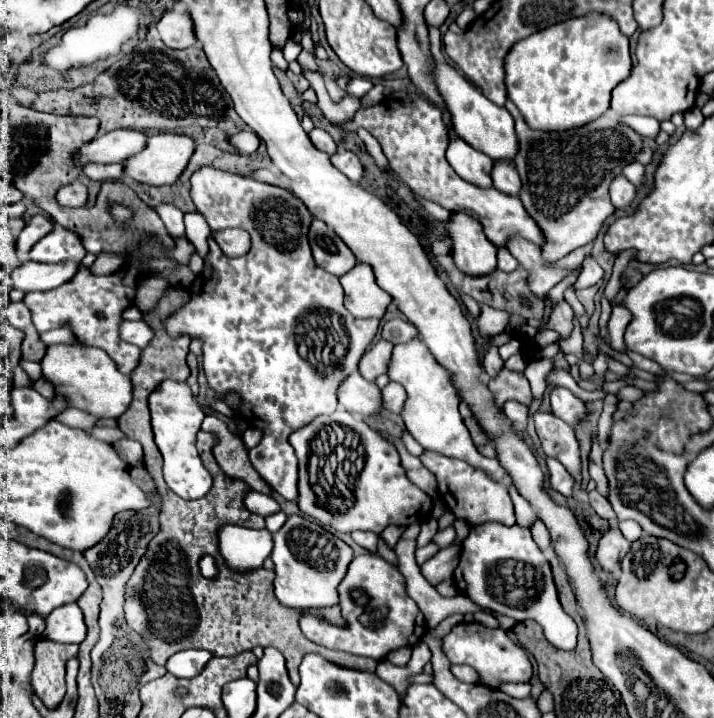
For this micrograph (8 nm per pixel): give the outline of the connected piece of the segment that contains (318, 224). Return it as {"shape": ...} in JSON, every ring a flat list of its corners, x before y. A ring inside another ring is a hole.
{"shape":[[313,218,311,222,309,244,315,262,335,276,343,276,357,264,357,258,347,244,343,244,343,240,339,240,339,236,335,236,335,232,331,232,331,228,327,228,327,224,323,224,319,218]]}

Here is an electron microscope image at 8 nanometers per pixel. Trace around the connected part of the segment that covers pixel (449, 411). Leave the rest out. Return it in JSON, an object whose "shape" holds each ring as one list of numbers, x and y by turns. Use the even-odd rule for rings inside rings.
{"shape":[[413,338,405,344,397,344,393,348,393,358,389,364,389,378,397,384,401,384,407,392,407,400,401,412,401,418,405,422,405,428,413,434,413,438,425,448,439,452,443,456,461,458,469,464,483,468,491,478,495,480,509,479,510,476,504,468,499,468,496,458,485,458,477,452,471,434,467,426,463,424,463,418,457,410,459,398,455,396,455,388,451,388,451,380,447,380,447,370,443,370,439,364,435,364,435,358,431,358,429,348,419,338]]}

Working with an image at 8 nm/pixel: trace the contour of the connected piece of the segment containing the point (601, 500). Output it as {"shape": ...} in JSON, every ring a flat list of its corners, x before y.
{"shape":[[597,490,589,492,589,502,591,502,593,510,595,510,601,518,605,518,605,520,615,520,615,512,613,512,609,500,607,500,603,494,599,494]]}

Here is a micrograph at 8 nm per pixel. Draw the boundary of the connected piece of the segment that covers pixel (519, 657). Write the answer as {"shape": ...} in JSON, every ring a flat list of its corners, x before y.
{"shape":[[459,622,453,630,443,638,443,650,454,664,469,664,479,676,481,684,499,688,503,682,527,682,531,678,531,662,525,650,513,642,505,630,487,628,479,622]]}

